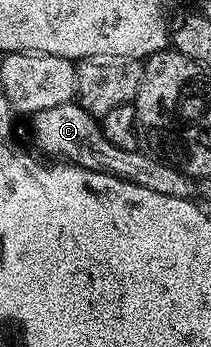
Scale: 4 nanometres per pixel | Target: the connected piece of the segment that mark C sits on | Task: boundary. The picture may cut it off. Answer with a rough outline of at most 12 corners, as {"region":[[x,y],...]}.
{"region":[[75,101],[31,116],[35,150],[154,189],[193,198],[191,178],[143,150],[106,141]]}

